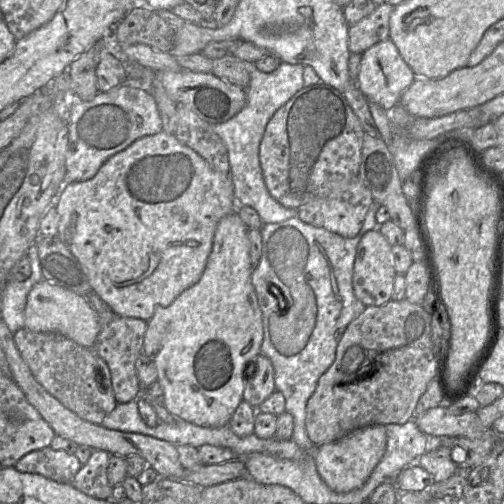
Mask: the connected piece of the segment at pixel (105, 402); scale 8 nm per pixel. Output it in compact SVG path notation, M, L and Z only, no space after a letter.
M26 328L13 333L13 339L36 381L79 418L99 425L118 404L109 368L93 347L83 347L59 333L33 332Z

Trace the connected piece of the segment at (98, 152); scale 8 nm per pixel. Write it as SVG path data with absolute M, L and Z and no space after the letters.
M121 84L106 92L98 91L90 101L74 100L67 126L65 180L70 183L92 179L110 157L137 139L162 131L162 120L153 96L140 88Z

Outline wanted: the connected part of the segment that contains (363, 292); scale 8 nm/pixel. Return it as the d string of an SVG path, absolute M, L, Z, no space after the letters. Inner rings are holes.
M377 229L367 231L357 245L352 285L355 296L367 306L381 306L391 300L397 272L392 246Z

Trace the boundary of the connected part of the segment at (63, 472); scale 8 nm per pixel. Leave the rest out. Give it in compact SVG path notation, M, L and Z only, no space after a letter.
M48 446L24 455L13 467L19 472L40 474L58 483L71 483L81 466L74 454Z

